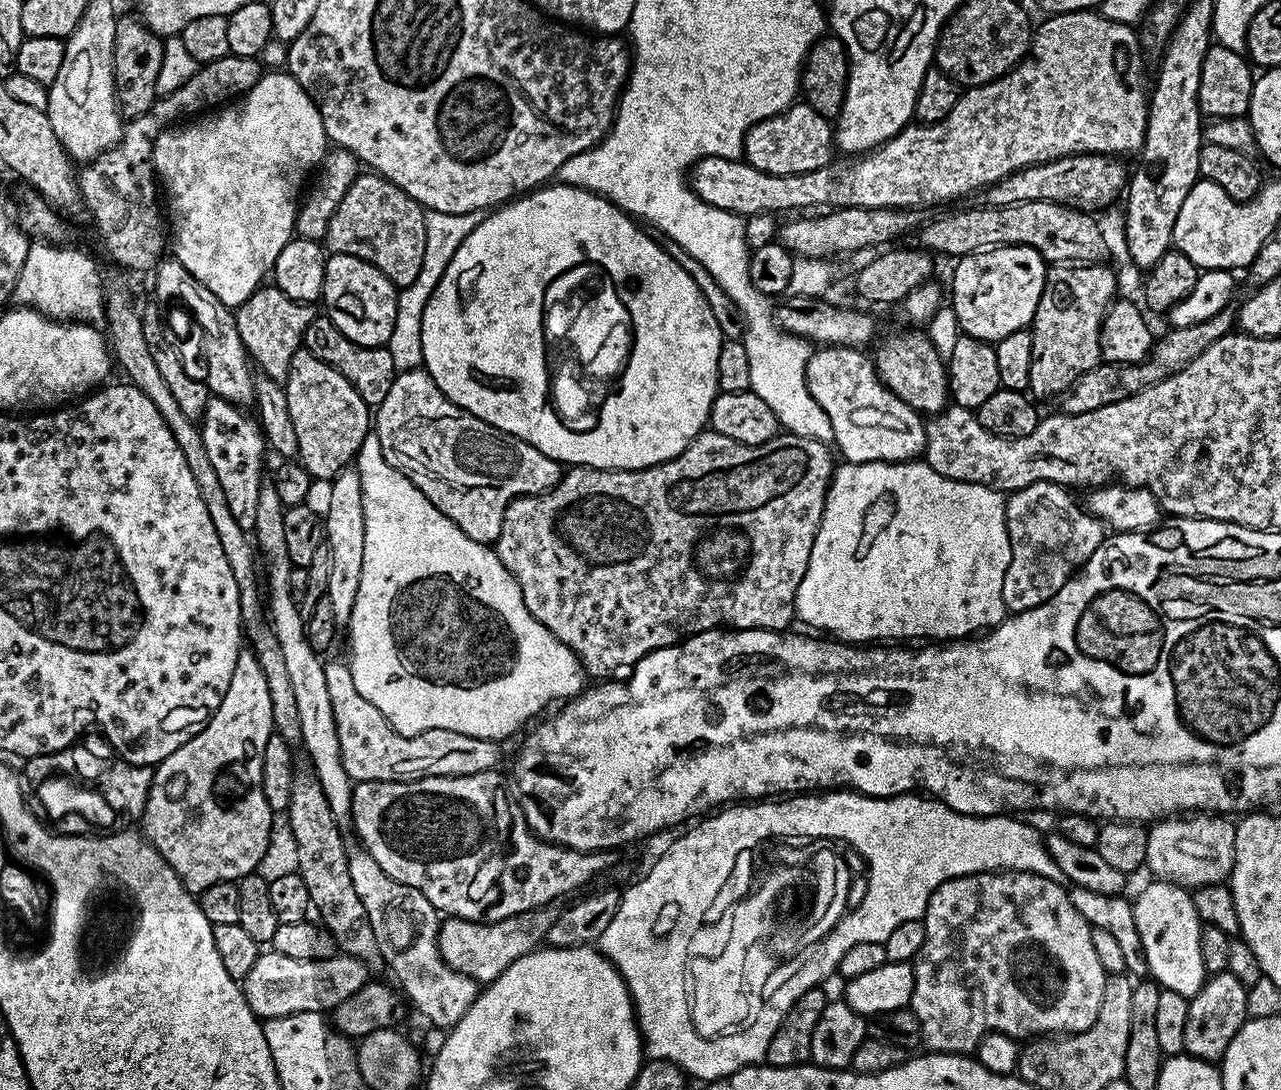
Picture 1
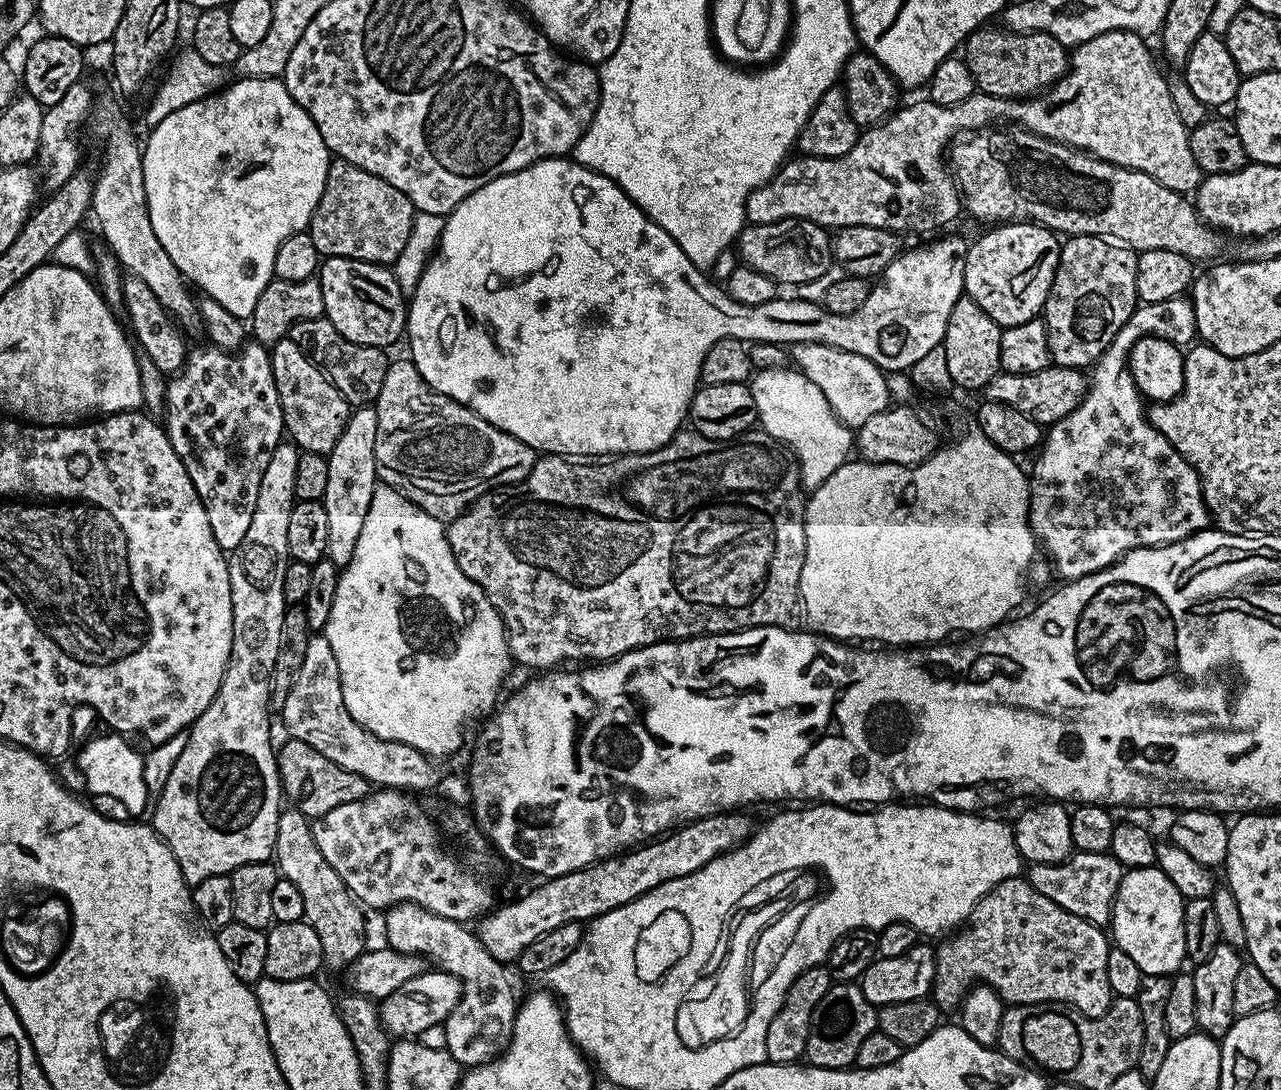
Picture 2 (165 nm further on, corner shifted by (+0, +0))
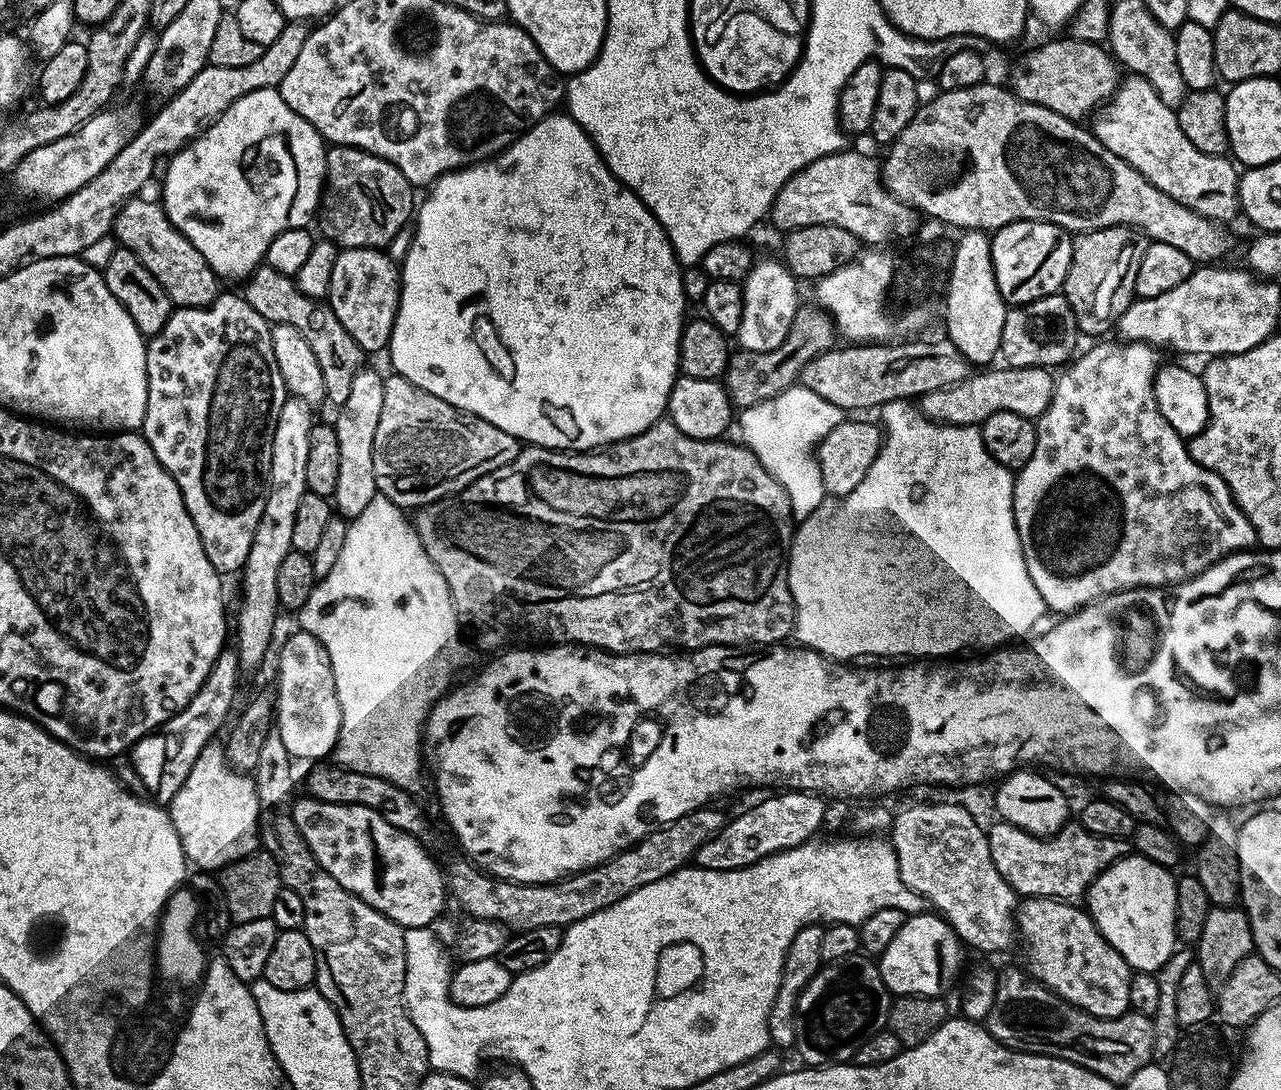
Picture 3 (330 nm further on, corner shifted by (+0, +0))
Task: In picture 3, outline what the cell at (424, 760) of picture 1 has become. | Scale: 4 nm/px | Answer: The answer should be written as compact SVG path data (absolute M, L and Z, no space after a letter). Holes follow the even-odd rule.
M303 630L296 633L280 648L280 677L274 687L276 697L275 723L286 750L297 760L320 762L331 757L340 737L340 703L334 686L330 658L314 638Z

